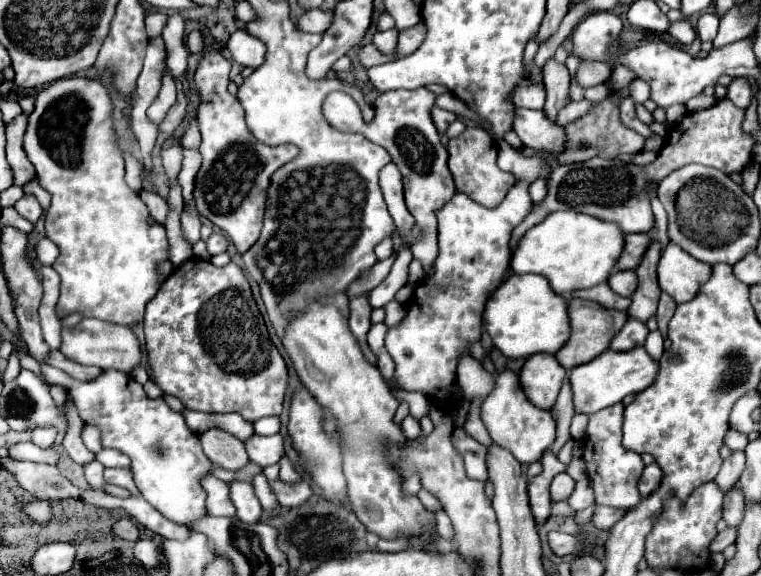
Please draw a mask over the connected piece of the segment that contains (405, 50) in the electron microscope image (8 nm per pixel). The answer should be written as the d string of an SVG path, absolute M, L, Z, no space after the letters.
M417 23L415 27L401 31L399 33L399 53L395 59L411 55L417 49L417 45L423 43L423 39L425 39L425 25L423 23Z

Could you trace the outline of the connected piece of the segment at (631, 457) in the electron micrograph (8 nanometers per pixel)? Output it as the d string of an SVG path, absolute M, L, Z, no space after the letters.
M615 403L603 411L597 411L589 417L587 423L587 441L583 443L583 461L587 475L595 489L595 503L609 507L635 507L641 501L639 495L639 475L643 473L643 461L637 453L621 445L621 425L623 425L623 405Z

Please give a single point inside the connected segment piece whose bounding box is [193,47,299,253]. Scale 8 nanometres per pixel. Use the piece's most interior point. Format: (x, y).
(230, 187)

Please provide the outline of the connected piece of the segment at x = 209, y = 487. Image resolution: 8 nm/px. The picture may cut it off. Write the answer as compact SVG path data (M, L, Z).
M207 475L201 481L203 489L207 491L207 513L209 515L221 515L221 517L233 517L235 505L229 499L227 483L215 479L213 475Z

